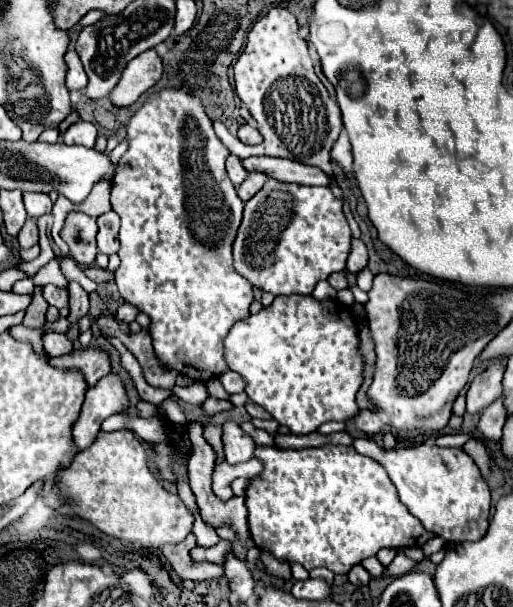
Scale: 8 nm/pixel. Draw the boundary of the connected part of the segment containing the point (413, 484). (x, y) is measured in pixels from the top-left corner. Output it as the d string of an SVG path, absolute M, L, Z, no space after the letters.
M366 437L354 439L352 445L358 453L374 457L386 469L402 505L406 505L408 511L422 521L424 529L432 535L442 537L446 543L462 543L478 541L486 533L490 491L476 463L462 449L422 443L416 447L382 451L382 447Z

